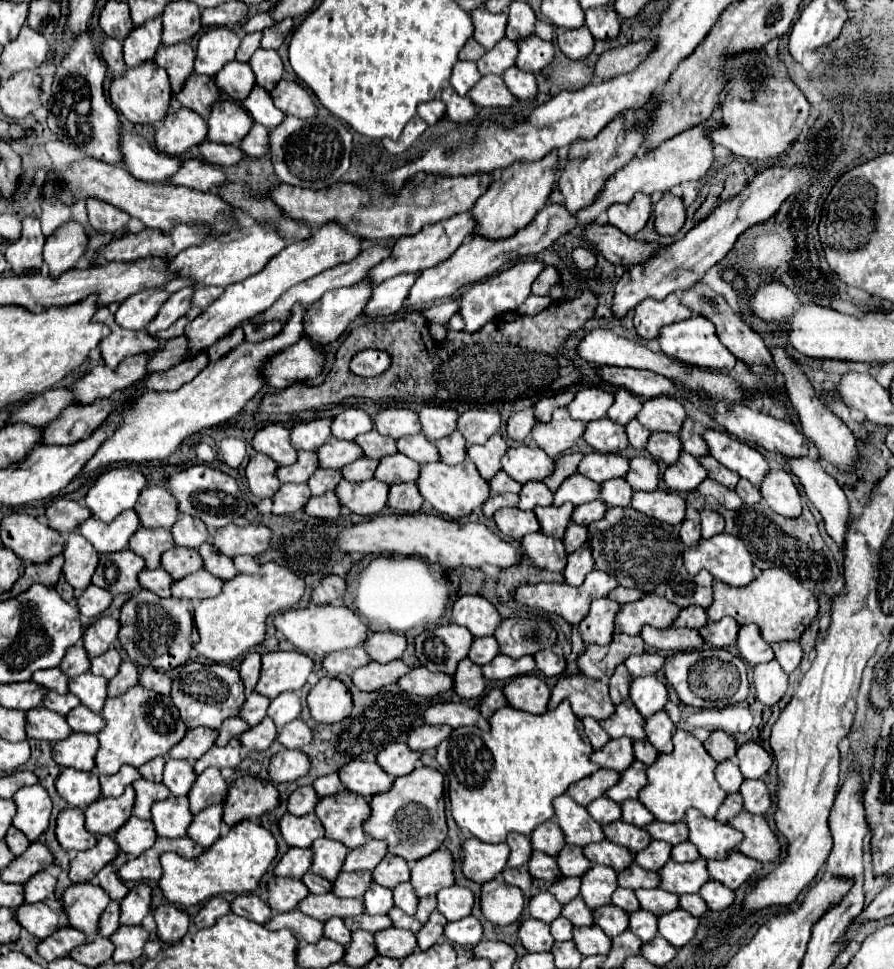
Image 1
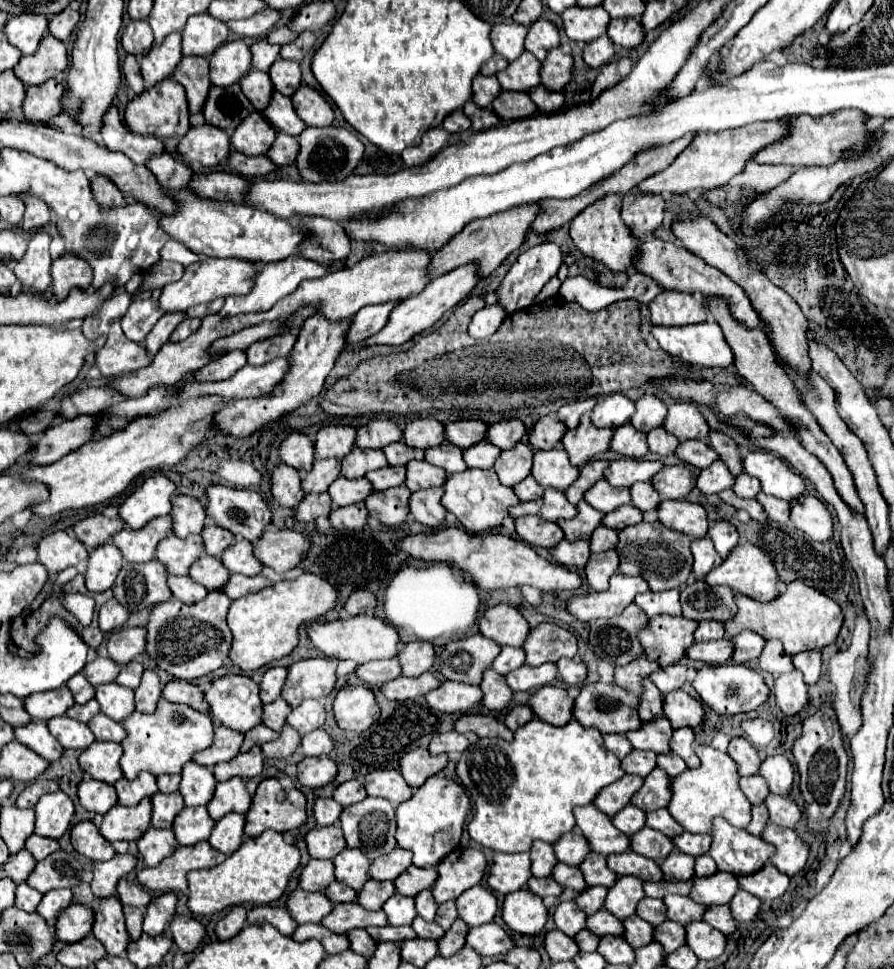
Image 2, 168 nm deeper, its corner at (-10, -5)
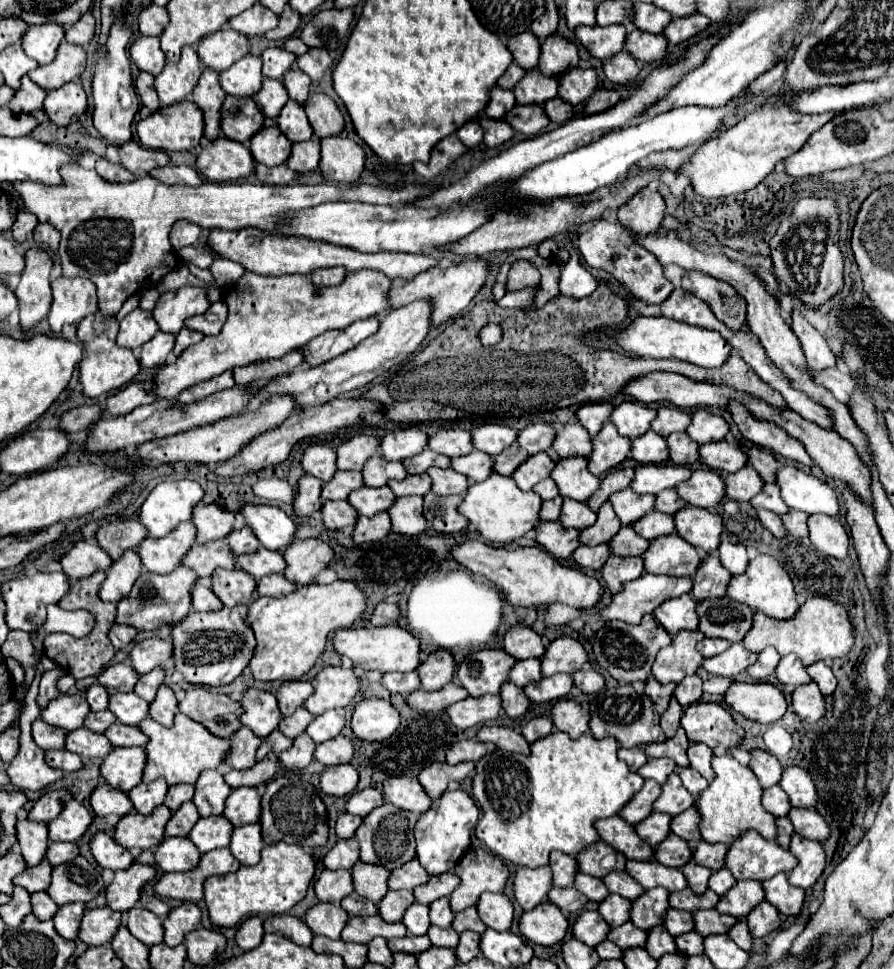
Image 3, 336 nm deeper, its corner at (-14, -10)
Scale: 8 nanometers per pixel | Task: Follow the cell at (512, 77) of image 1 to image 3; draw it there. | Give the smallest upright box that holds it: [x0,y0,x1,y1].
[543,98,573,124]

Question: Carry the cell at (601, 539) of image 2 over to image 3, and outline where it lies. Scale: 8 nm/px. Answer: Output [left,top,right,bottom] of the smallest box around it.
[609,526,649,556]

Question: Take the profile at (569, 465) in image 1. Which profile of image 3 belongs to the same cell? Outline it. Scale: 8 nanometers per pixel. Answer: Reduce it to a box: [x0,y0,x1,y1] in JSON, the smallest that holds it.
[587,468,635,512]

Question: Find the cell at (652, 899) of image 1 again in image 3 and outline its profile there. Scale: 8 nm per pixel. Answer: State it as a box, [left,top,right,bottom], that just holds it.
[693,910,737,936]

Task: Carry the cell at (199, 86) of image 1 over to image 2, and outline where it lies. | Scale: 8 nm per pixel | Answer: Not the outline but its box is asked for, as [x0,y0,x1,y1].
[203,83,253,131]

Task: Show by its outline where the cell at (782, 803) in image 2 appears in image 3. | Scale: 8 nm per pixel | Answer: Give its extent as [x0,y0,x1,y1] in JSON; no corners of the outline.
[789,808,831,840]

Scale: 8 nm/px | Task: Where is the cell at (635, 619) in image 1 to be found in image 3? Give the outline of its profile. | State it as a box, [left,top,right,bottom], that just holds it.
[653,630,705,684]

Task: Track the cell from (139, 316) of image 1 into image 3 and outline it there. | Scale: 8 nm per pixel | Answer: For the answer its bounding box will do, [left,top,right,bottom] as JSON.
[117,308,157,350]

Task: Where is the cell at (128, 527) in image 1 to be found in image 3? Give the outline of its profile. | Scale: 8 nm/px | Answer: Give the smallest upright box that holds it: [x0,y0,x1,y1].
[137,522,197,574]

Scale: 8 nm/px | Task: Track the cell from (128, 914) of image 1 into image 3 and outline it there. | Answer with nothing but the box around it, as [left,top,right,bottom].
[163,902,201,946]

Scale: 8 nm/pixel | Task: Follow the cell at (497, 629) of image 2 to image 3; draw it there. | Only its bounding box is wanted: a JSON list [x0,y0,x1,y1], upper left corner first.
[505,626,547,660]

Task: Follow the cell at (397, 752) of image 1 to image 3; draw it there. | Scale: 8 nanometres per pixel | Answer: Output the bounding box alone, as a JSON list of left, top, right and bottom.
[419,762,475,800]

